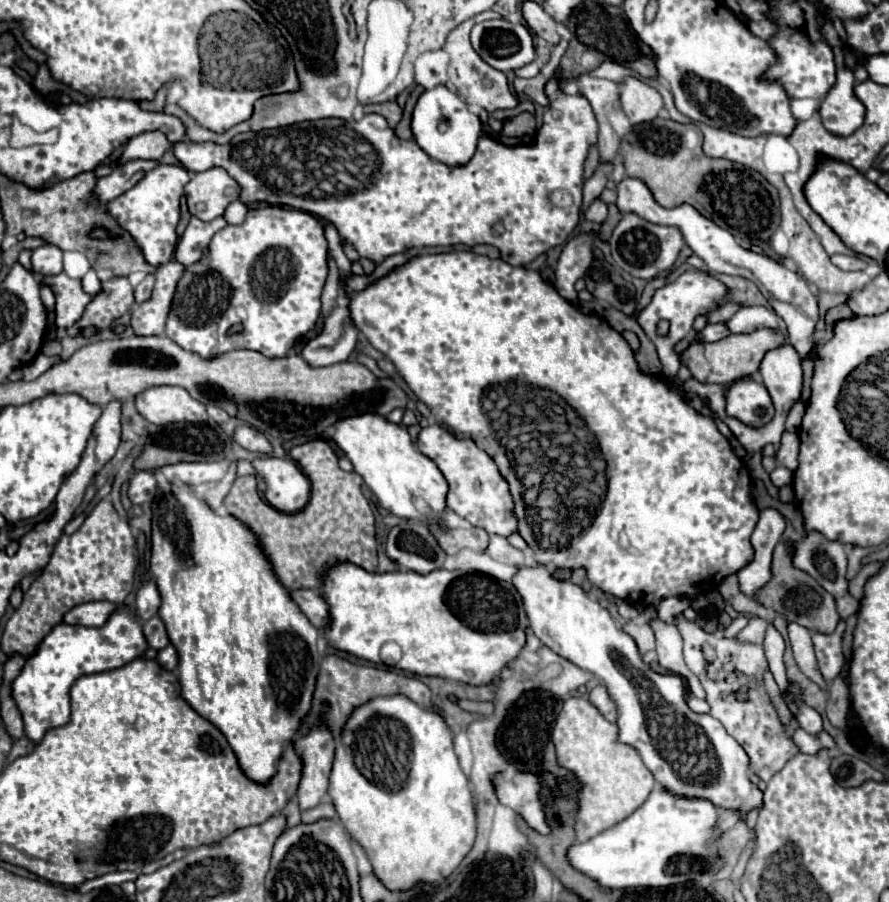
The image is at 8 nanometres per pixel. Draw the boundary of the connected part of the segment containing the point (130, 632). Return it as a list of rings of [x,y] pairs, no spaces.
[[[122,604],[118,606],[104,626],[72,626],[60,622],[38,644],[32,656],[26,658],[24,668],[12,682],[12,698],[24,720],[24,736],[38,744],[46,736],[46,730],[64,726],[70,722],[70,688],[80,676],[100,674],[116,670],[140,656],[144,656],[148,642],[142,634],[142,624],[136,612]]]

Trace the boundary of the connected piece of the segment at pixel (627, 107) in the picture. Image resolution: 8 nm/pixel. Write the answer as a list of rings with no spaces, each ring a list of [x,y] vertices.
[[[626,78],[620,88],[620,106],[632,124],[652,122],[664,108],[662,96],[638,78]]]

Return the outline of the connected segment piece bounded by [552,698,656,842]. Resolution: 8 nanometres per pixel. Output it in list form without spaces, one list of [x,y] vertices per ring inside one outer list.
[[[568,698],[552,730],[558,764],[568,768],[580,782],[580,810],[576,816],[576,838],[588,842],[602,830],[616,826],[644,804],[654,788],[654,774],[646,770],[638,750],[618,742],[618,724],[606,722],[598,708],[586,698]]]

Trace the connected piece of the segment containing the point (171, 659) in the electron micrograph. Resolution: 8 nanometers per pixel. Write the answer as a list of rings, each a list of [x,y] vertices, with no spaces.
[[[168,644],[166,648],[162,648],[162,650],[158,652],[158,658],[156,658],[156,660],[158,660],[158,664],[160,664],[162,668],[174,672],[176,666],[178,666],[178,652],[176,652],[176,648],[174,648],[172,644]]]

